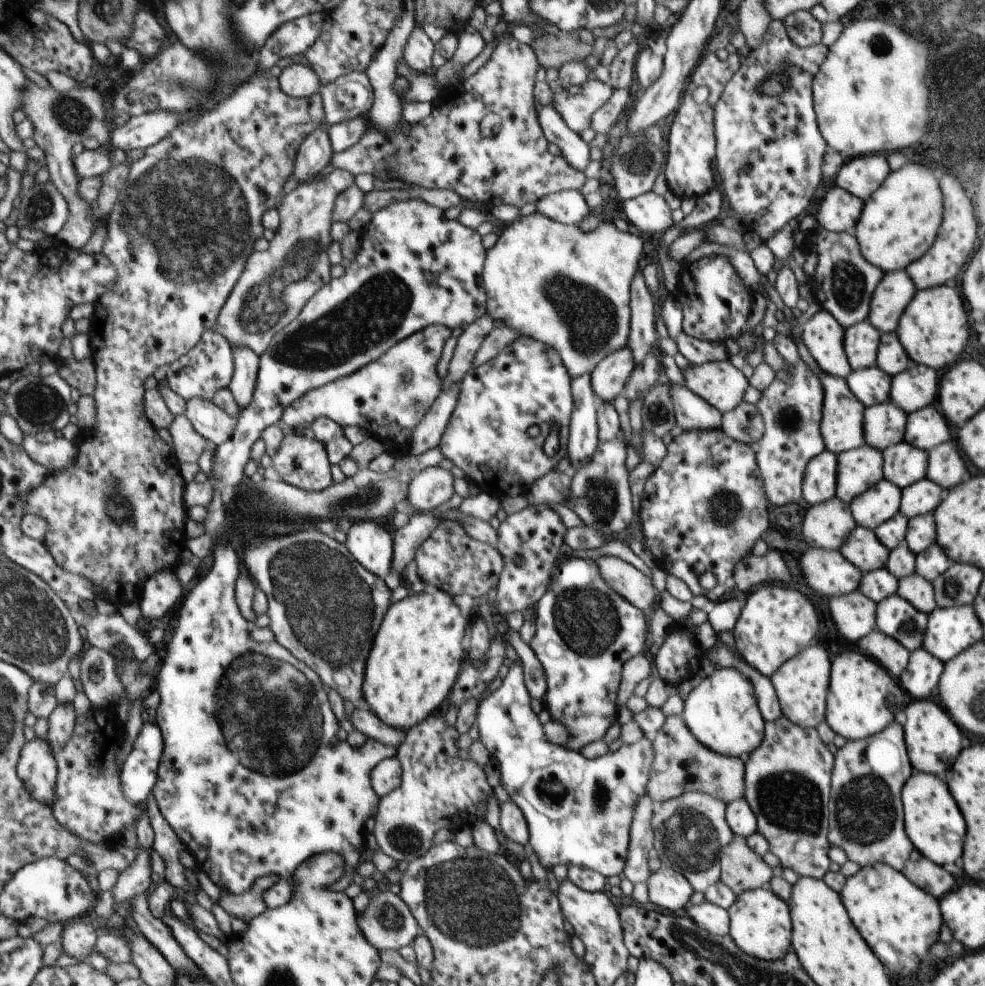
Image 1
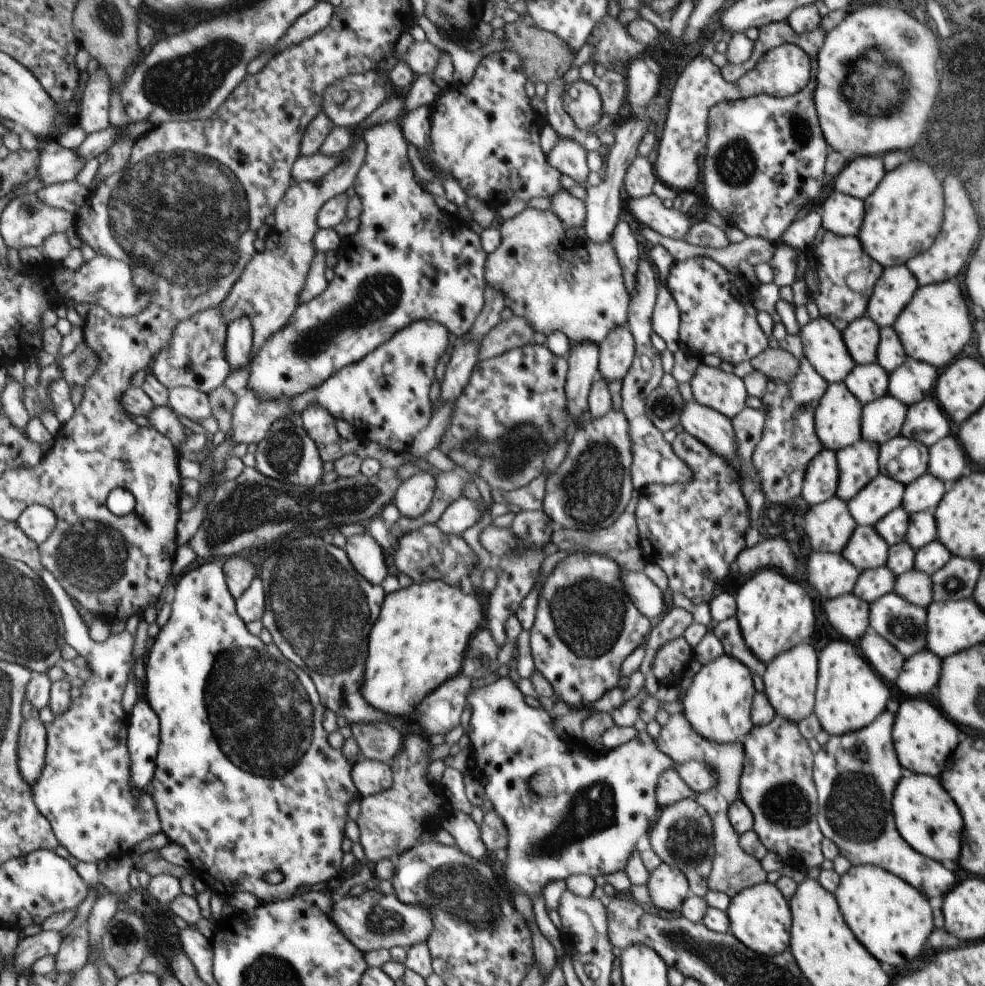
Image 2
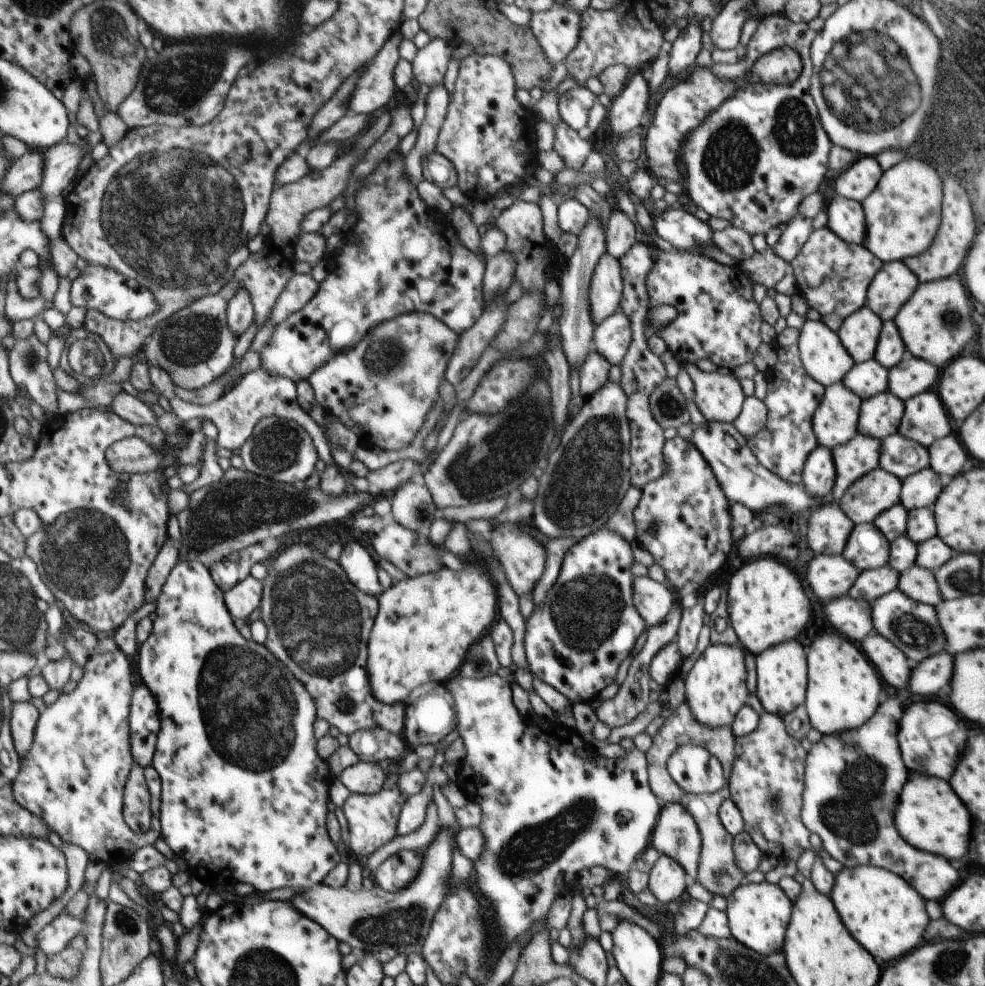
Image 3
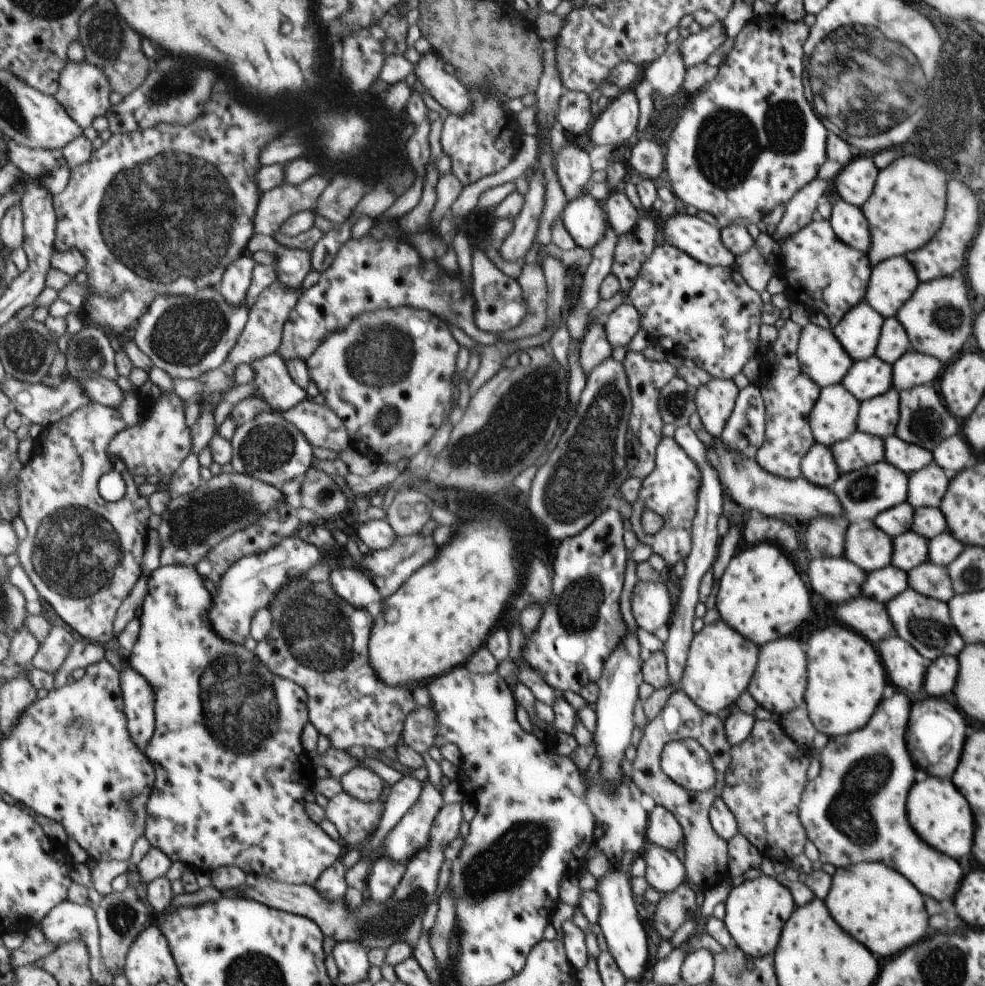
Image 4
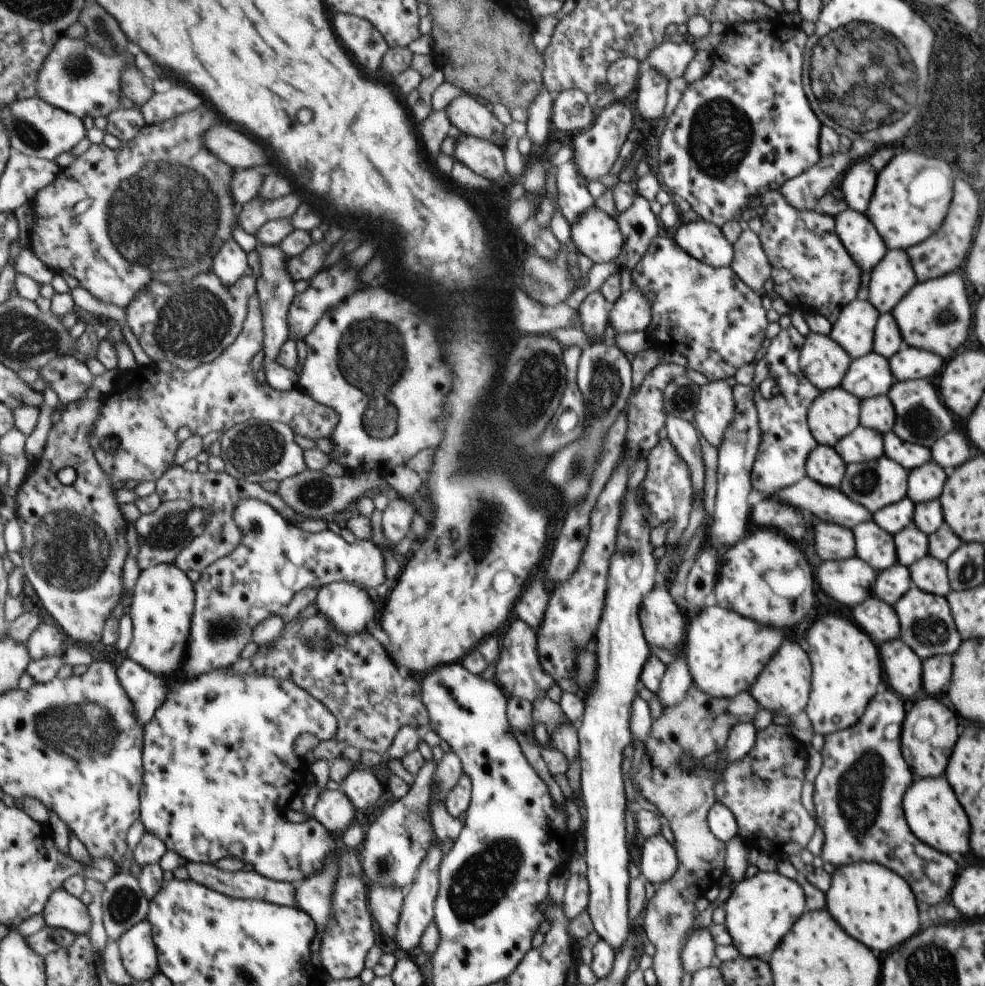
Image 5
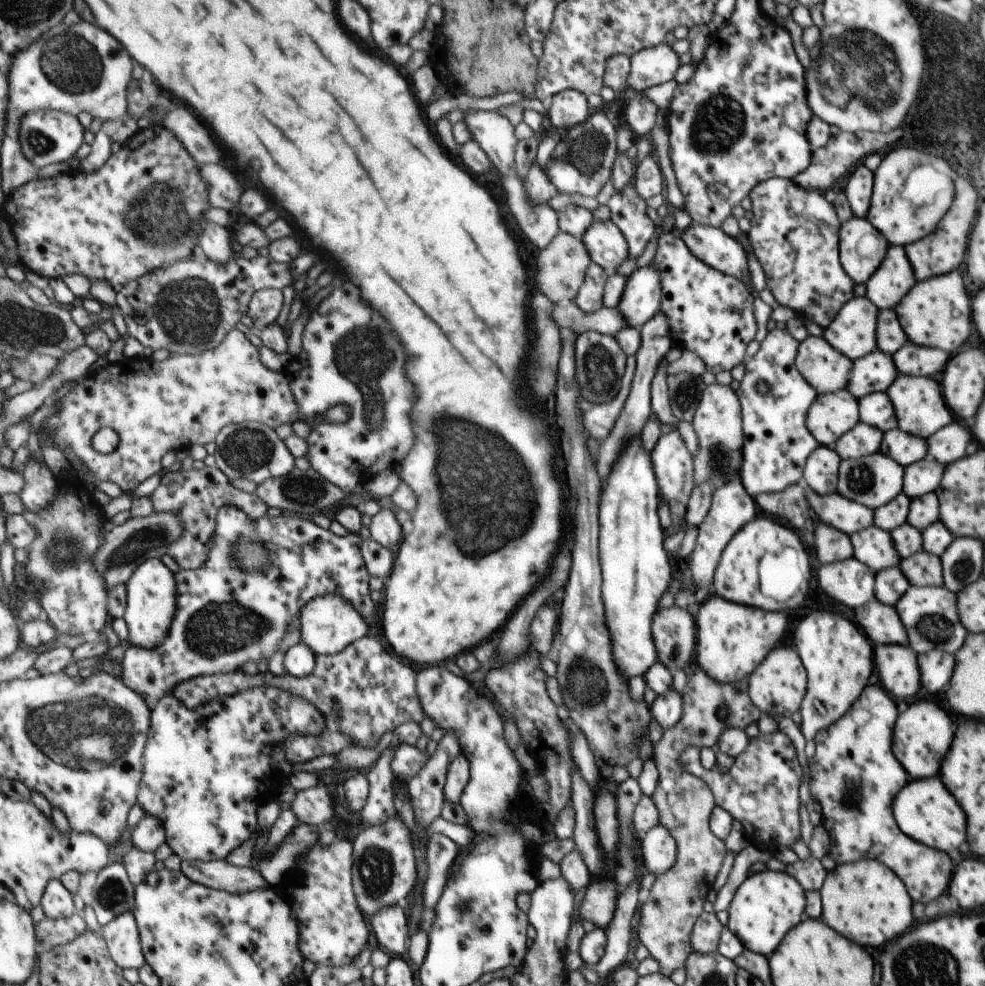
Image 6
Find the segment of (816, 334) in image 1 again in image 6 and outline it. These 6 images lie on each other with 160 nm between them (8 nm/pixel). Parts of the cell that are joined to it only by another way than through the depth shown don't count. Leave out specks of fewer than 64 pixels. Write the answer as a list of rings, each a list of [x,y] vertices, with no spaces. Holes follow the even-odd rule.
[[[807,335],[798,343],[794,365],[819,394],[846,388],[852,360],[845,358],[822,336]]]

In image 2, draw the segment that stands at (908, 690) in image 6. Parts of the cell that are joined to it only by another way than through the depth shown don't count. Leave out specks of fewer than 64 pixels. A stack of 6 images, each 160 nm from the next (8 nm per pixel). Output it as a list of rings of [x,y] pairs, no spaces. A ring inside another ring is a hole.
[[[874,631],[858,641],[858,648],[865,654],[865,660],[889,683],[895,683],[903,670],[903,658],[895,646],[878,636]]]

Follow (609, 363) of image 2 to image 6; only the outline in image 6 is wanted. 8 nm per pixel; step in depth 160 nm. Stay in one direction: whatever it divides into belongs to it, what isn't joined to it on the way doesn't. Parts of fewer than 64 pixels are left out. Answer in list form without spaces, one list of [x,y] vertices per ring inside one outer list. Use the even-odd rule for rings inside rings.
[[[651,264],[631,271],[617,310],[629,327],[641,328],[660,310],[660,278]]]

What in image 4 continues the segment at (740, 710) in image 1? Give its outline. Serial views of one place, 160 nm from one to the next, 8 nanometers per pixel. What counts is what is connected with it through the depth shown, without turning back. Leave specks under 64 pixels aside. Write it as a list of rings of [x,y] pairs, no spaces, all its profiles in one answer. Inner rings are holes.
[[[719,620],[693,635],[686,663],[680,678],[679,689],[703,712],[717,714],[729,708],[733,700],[747,688],[759,660],[759,647],[741,636],[729,624]]]

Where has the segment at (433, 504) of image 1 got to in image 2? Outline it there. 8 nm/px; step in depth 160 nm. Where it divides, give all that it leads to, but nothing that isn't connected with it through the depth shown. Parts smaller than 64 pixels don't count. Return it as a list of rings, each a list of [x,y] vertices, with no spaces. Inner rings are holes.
[[[417,472],[399,484],[391,504],[397,508],[400,516],[415,519],[428,511],[431,496],[435,496],[434,487],[433,476],[427,472]]]

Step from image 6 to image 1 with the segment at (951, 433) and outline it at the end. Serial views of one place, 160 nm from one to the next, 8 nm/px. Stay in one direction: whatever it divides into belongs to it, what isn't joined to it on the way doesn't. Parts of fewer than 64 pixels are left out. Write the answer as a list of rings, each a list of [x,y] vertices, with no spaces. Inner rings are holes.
[[[951,440],[927,452],[927,461],[927,478],[943,490],[947,491],[962,482],[965,466]]]

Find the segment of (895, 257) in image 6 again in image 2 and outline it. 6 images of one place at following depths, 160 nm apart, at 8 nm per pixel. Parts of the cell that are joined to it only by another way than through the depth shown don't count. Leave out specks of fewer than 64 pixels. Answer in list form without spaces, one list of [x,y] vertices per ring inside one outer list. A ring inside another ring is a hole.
[[[904,264],[883,268],[867,301],[866,315],[879,328],[891,327],[918,287],[915,277]]]

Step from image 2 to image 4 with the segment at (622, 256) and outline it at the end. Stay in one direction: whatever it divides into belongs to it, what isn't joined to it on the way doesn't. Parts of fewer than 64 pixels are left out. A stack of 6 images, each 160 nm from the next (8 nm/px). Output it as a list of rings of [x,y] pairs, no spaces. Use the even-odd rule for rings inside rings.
[[[615,192],[606,198],[604,212],[607,214],[608,225],[621,240],[629,235],[640,215],[640,211],[621,192]]]

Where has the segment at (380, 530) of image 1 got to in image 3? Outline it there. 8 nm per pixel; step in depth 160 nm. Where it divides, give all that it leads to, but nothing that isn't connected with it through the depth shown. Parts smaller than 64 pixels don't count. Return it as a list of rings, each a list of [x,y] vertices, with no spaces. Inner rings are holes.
[[[356,541],[348,542],[344,548],[339,561],[352,583],[355,583],[358,589],[361,588],[361,592],[377,598],[383,588],[377,582],[375,562],[371,560],[369,552],[365,552],[365,548]]]

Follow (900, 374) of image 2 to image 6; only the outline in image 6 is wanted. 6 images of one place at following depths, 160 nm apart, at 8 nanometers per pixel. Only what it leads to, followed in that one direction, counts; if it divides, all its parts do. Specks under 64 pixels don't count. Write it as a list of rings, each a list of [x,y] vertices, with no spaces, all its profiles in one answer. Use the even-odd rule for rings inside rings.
[[[906,340],[891,358],[899,375],[935,378],[935,374],[941,373],[941,368],[947,366],[949,356],[941,349],[916,345]]]

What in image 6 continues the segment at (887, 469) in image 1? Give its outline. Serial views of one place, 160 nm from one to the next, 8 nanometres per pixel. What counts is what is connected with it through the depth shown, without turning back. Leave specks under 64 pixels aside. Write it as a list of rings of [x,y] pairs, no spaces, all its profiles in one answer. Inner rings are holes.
[[[895,427],[883,433],[883,442],[880,444],[879,451],[892,457],[902,467],[907,467],[923,459],[928,449],[926,440]]]

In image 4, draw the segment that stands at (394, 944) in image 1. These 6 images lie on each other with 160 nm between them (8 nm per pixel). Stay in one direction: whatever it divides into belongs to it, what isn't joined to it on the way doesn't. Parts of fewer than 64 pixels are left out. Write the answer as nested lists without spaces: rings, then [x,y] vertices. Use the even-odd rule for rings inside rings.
[[[455,803],[440,808],[439,814],[431,826],[429,844],[405,863],[405,870],[400,881],[391,896],[382,903],[374,904],[369,898],[364,897],[356,911],[353,911],[347,908],[347,900],[344,897],[339,900],[330,899],[323,896],[315,885],[290,885],[260,878],[257,878],[253,886],[247,880],[247,884],[236,890],[242,892],[247,899],[255,899],[270,907],[309,917],[320,924],[324,933],[332,937],[336,943],[357,941],[365,949],[382,948],[386,950],[393,943],[402,942],[407,944],[410,949],[414,949],[419,940],[419,934],[421,934],[421,918],[425,914],[425,908],[431,902],[436,901],[437,876],[439,876],[439,868],[443,864],[441,848],[445,848],[459,835],[458,828],[462,821],[460,805],[460,803]]]

